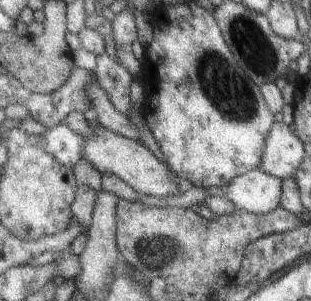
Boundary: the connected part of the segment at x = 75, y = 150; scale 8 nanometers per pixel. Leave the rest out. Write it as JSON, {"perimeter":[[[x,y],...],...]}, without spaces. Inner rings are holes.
{"perimeter":[[[61,122],[58,126],[47,128],[43,133],[45,139],[45,151],[51,153],[59,163],[65,167],[75,169],[77,163],[82,160],[83,147],[87,143],[87,137],[71,129],[66,122]]]}

